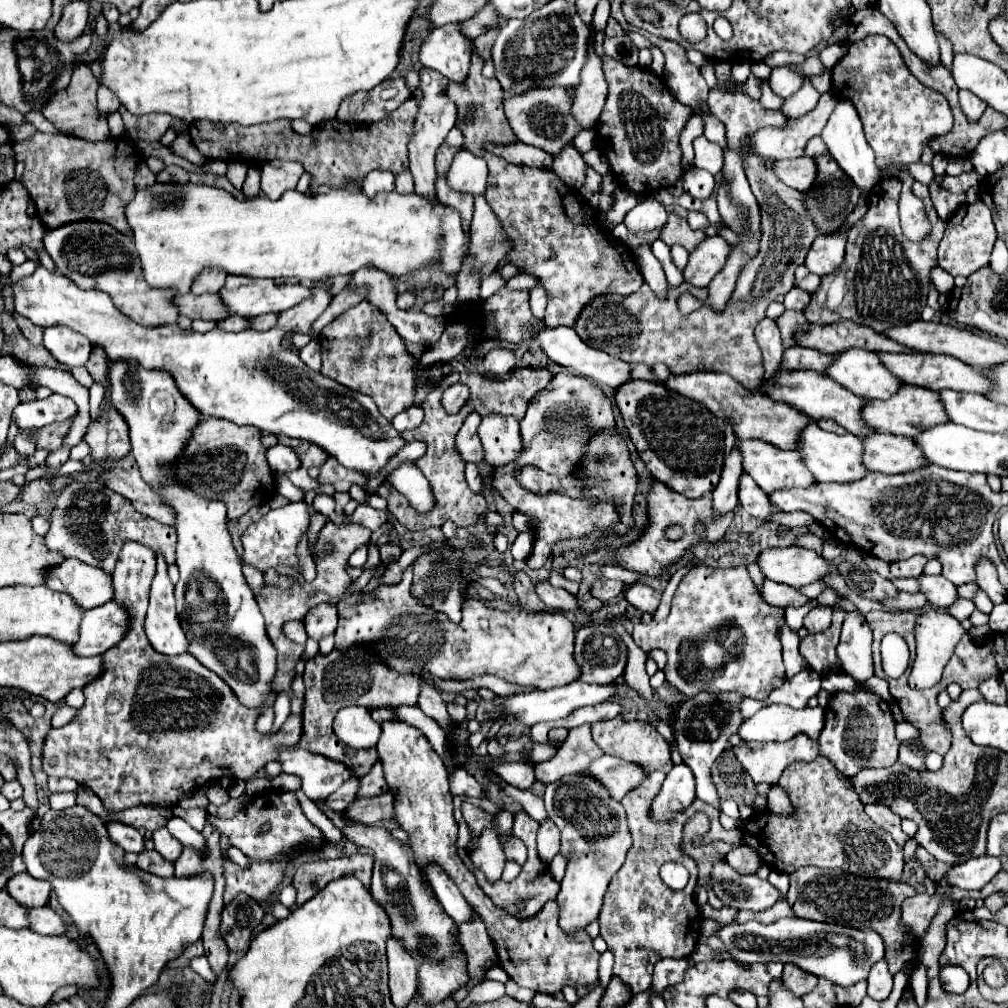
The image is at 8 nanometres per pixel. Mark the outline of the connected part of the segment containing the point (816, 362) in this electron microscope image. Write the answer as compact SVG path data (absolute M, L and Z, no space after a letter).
M794 346L790 350L784 352L782 358L782 368L784 370L794 370L794 368L802 368L802 370L812 370L818 374L824 374L830 364L834 364L834 356L826 356L820 354L818 350L812 348L804 348L804 346Z

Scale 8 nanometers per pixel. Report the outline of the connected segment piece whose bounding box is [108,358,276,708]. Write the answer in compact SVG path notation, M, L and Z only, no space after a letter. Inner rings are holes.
M108 358L108 378L112 386L112 406L128 424L132 454L136 458L140 474L144 482L152 486L152 490L162 496L162 502L176 514L176 564L180 568L180 580L176 584L176 608L188 638L194 642L190 644L188 652L194 654L208 670L216 672L244 706L262 708L266 696L272 692L272 682L276 676L276 648L272 646L268 634L264 634L264 618L244 578L242 560L232 546L226 524L226 504L208 500L198 492L186 488L178 480L178 474L174 470L174 464L182 456L192 430L200 420L200 412L182 392L178 392L172 374L166 370L146 370L140 368L136 360ZM206 622L224 622L224 626L218 632L202 632L202 624ZM231 642L250 646L252 666L248 666L248 670L228 670L218 656L220 650L230 646Z

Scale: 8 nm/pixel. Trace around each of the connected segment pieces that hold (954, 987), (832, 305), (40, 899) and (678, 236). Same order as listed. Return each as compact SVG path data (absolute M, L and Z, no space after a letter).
M942 966L940 968L940 984L950 994L964 994L970 978L960 966Z
M916 182L914 194L924 200L928 218L932 222L932 234L922 242L910 242L900 230L900 188L872 188L866 216L848 230L844 262L834 274L822 276L818 290L812 292L810 304L804 310L808 322L826 326L840 320L852 320L882 334L888 328L904 326L920 318L932 284L930 272L938 266L936 248L946 230L946 222L938 218L930 202L928 186Z
M28 872L14 876L10 884L6 884L6 890L26 908L40 908L48 904L52 886L46 880L36 880Z
M670 214L660 238L662 238L668 246L680 244L680 246L684 246L688 252L692 252L692 250L706 238L706 232L704 232L704 230L692 230L692 228L686 224L684 218L680 218L680 216L676 216L676 214Z

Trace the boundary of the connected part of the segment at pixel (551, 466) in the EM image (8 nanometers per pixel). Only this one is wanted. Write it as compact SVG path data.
M556 374L550 382L550 388L542 392L542 396L534 398L524 420L520 422L522 432L522 456L514 462L516 468L536 466L548 474L564 476L578 468L578 460L582 452L586 452L586 444L590 440L590 432L612 430L614 414L612 402L600 390L600 386L592 384L592 380L576 374Z

